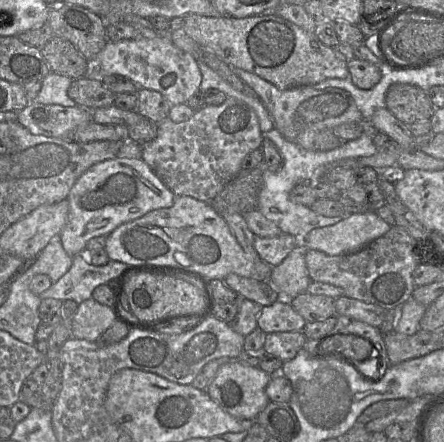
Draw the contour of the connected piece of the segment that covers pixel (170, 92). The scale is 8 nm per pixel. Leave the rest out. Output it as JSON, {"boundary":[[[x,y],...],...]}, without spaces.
{"boundary":[[[139,37],[118,43],[107,43],[96,57],[98,76],[123,76],[139,88],[159,92],[172,106],[186,102],[200,90],[202,75],[197,60],[174,46],[168,39]]]}

